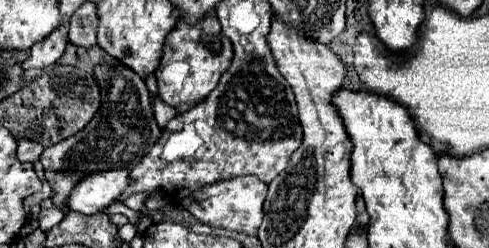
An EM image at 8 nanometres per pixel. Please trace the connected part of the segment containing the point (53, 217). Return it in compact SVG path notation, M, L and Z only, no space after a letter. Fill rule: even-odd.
M55 206L53 208L49 208L49 210L41 210L39 212L39 218L37 218L37 222L39 222L39 228L43 230L43 232L47 232L47 230L51 230L53 226L57 226L57 222L61 222L63 220L63 212L59 212Z

